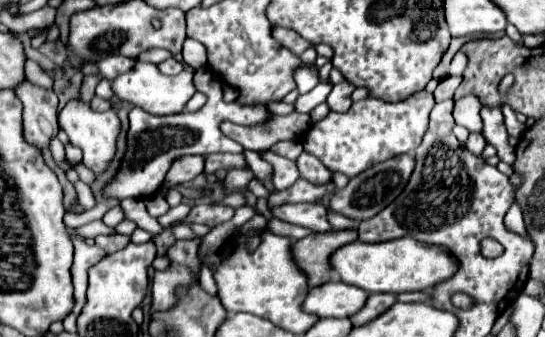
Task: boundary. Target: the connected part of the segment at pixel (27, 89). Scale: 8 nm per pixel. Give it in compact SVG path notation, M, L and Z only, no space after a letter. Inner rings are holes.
M30 81L16 89L16 97L24 105L24 139L28 139L30 145L36 145L40 151L48 149L50 141L58 133L58 97L54 91L44 91Z

